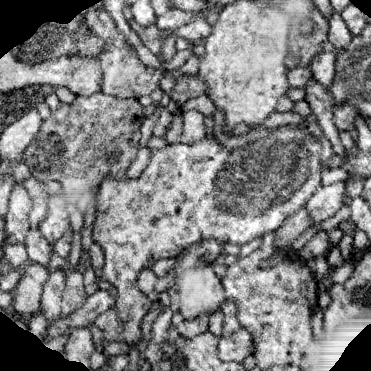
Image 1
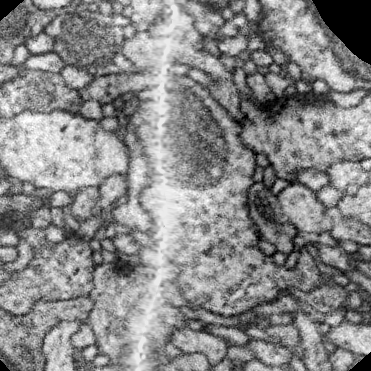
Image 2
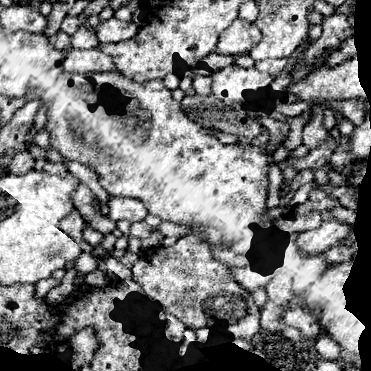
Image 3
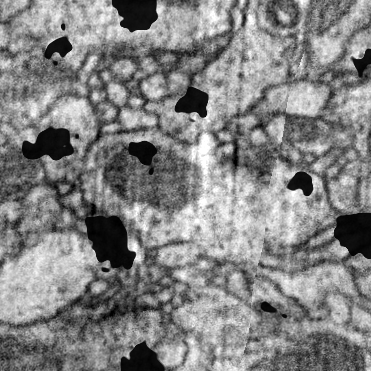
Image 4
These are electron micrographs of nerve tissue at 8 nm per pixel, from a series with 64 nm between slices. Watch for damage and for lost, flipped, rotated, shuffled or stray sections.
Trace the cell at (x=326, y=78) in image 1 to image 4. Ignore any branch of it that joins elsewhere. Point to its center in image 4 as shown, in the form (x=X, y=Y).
(x=10, y=211)

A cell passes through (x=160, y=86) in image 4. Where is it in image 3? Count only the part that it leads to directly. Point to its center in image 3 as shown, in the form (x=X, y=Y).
(x=113, y=30)

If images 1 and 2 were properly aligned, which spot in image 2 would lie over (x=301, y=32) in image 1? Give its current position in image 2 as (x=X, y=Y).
(x=45, y=97)

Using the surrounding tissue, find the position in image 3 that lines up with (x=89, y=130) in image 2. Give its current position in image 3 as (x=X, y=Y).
(x=31, y=177)

